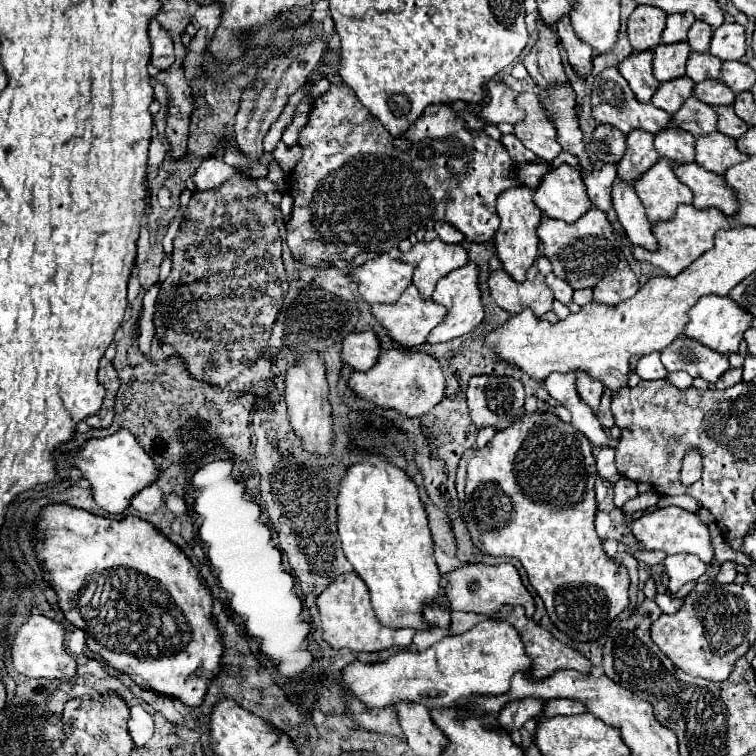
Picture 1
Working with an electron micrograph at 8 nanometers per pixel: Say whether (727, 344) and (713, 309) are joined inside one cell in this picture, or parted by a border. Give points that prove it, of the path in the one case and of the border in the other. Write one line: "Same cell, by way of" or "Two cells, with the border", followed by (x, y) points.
Same cell, by way of (721, 332)

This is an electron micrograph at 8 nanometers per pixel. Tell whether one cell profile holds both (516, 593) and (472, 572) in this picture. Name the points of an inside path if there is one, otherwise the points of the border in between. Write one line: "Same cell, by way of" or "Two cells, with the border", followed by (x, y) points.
Same cell, by way of (498, 588)

